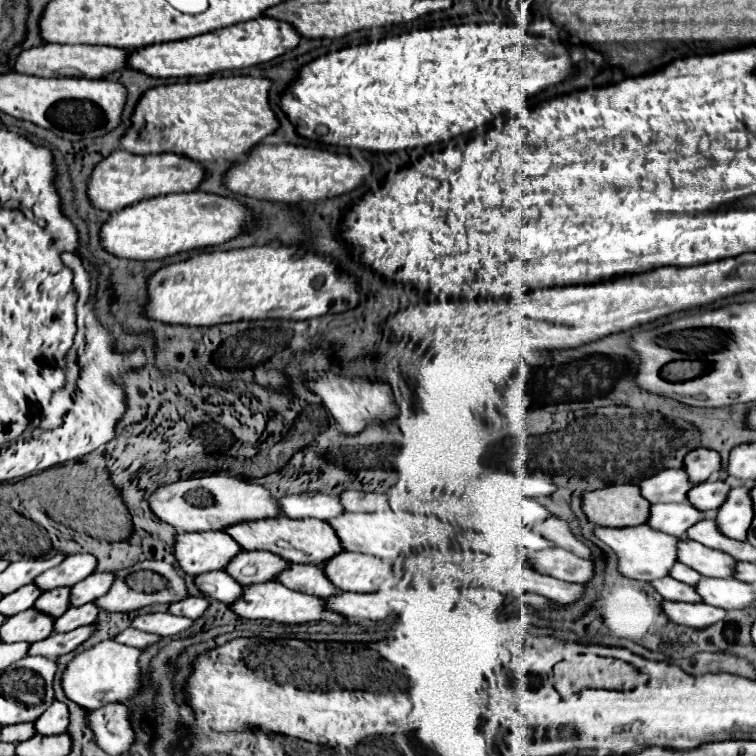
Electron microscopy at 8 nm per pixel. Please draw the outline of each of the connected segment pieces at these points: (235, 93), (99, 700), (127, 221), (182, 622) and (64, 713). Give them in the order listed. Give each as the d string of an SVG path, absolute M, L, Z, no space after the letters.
M212 76L200 82L176 82L148 88L142 92L132 112L132 126L120 138L120 148L132 154L176 152L194 162L240 160L252 146L256 146L264 136L274 134L274 130L278 128L278 118L268 106L270 88L270 80L254 76Z
M104 640L90 646L88 650L78 652L60 674L60 682L62 682L62 690L66 698L88 710L100 708L110 702L128 700L140 688L138 656L140 656L138 648L124 646L114 640Z
M188 192L188 194L166 194L166 196L156 196L148 200L140 200L128 208L122 208L120 212L112 212L110 218L102 224L100 228L100 244L106 252L118 258L128 258L128 260L160 260L166 256L172 256L182 250L192 250L192 248L206 248L214 244L228 242L240 234L240 230L248 230L252 224L252 214L244 204L232 198L222 198L216 194L206 194L206 192Z
M156 612L156 614L140 614L130 620L132 628L138 628L142 632L158 634L158 636L174 636L186 628L192 626L192 620L182 618L182 616L172 616L166 612Z
M52 702L48 710L34 722L36 734L42 734L42 736L62 734L66 732L66 726L68 726L68 708L62 702Z

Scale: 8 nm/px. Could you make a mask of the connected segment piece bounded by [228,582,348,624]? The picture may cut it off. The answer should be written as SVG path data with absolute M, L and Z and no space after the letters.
M264 582L264 584L252 584L252 586L244 584L244 600L236 600L236 604L228 604L228 608L234 614L242 618L252 618L252 620L260 618L260 620L272 620L272 622L282 622L282 624L304 624L304 622L326 620L326 622L336 622L336 624L348 624L344 616L326 610L318 596L300 594L276 582Z

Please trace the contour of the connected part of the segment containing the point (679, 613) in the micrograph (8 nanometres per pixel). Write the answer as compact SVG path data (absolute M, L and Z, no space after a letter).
M662 600L660 608L664 608L664 614L674 624L690 626L690 628L706 628L710 624L716 624L718 620L724 620L726 610L708 606L708 604L690 604L690 602L668 602Z

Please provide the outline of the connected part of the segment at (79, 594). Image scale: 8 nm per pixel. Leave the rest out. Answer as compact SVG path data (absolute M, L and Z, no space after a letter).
M94 574L88 576L84 580L80 580L80 584L70 586L70 606L82 606L90 600L96 600L98 596L104 594L104 590L110 588L110 584L114 582L114 574Z

